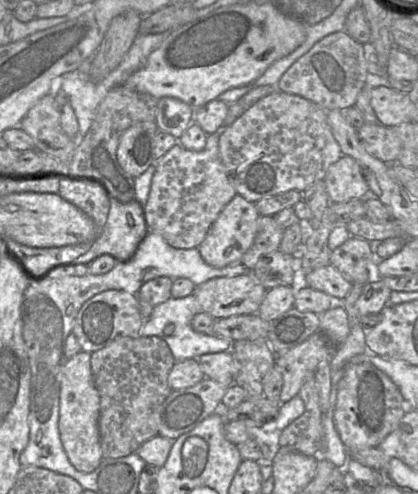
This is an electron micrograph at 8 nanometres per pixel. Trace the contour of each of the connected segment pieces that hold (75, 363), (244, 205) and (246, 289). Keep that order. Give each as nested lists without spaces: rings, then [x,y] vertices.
[[[81,351],[66,359],[61,368],[60,439],[70,463],[83,473],[94,471],[103,458],[99,431],[100,396],[95,387],[90,358],[91,353]]]
[[[236,194],[220,212],[206,237],[198,246],[203,260],[215,268],[224,268],[234,263],[241,263],[243,255],[254,242],[259,217],[255,203]]]
[[[251,275],[219,277],[196,286],[194,296],[202,312],[215,319],[257,313],[267,290]]]

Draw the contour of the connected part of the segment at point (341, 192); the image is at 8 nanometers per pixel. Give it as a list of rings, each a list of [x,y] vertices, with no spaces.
[[[342,155],[328,168],[324,182],[331,203],[371,196],[362,166],[347,155]]]

